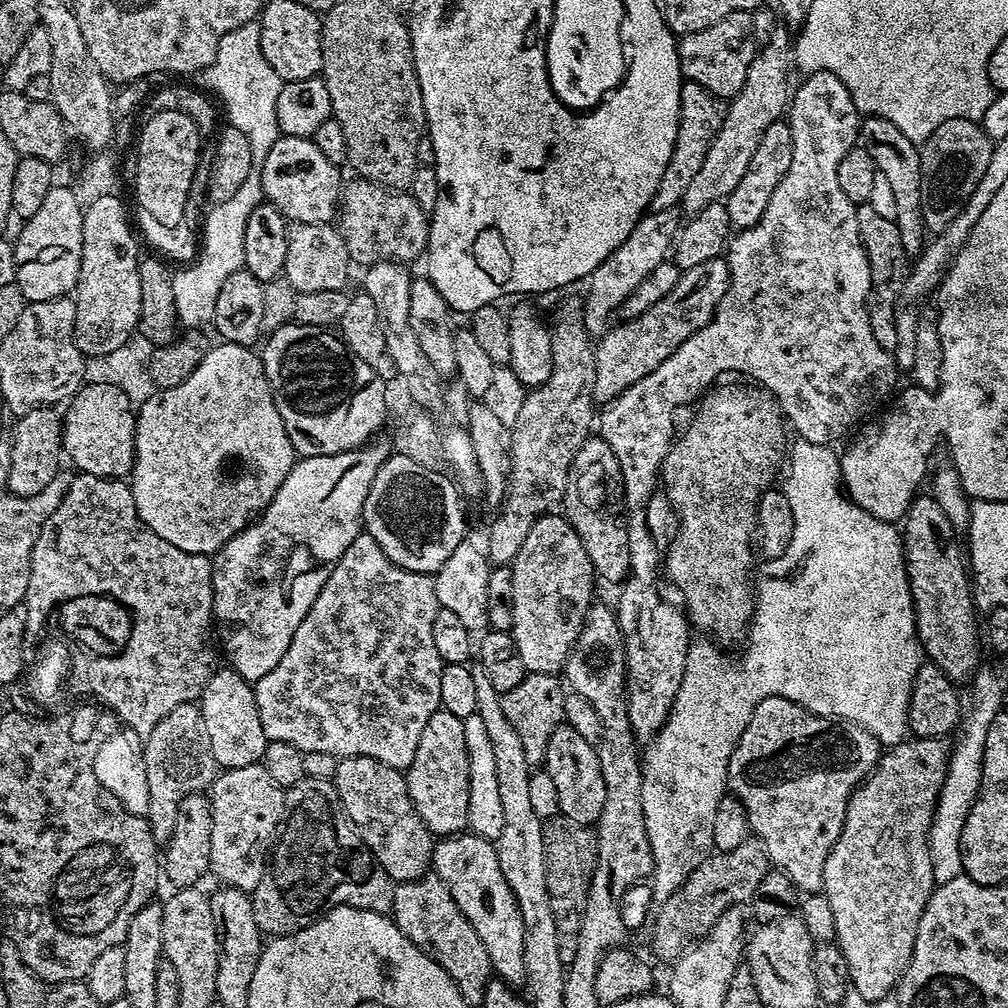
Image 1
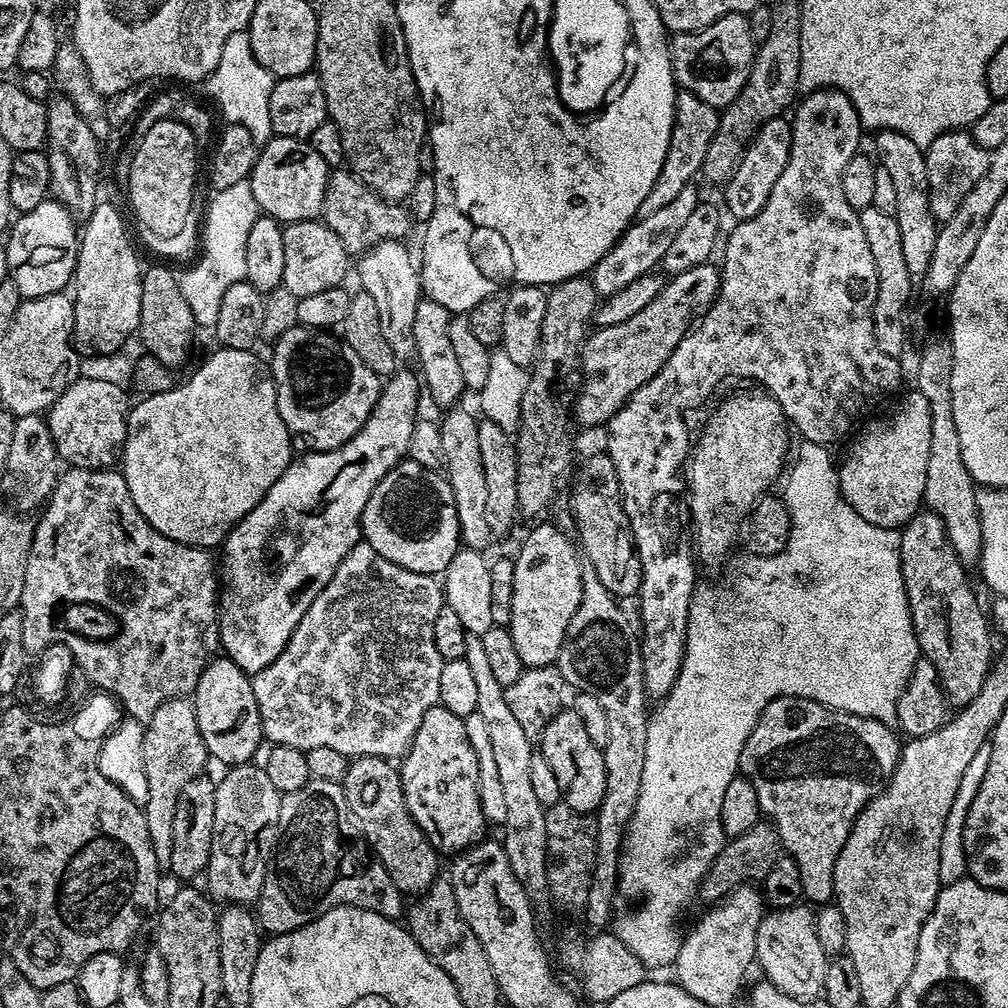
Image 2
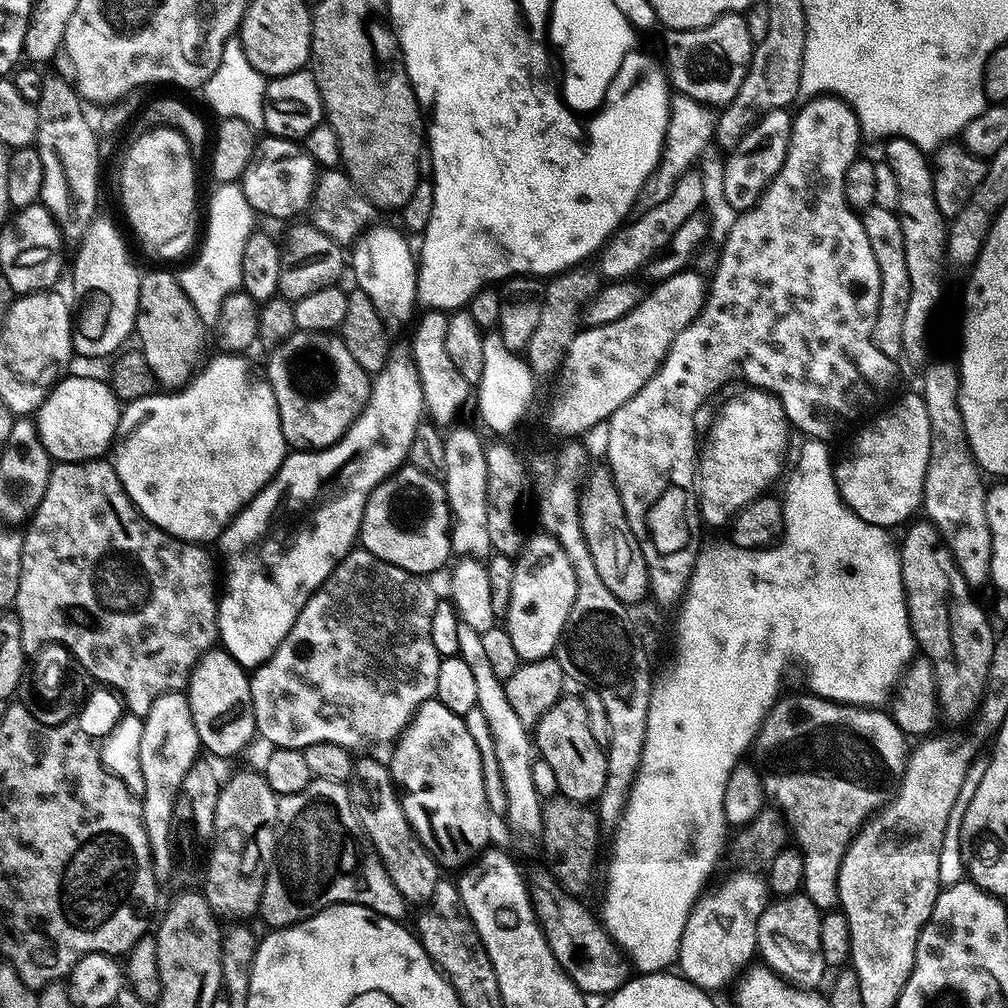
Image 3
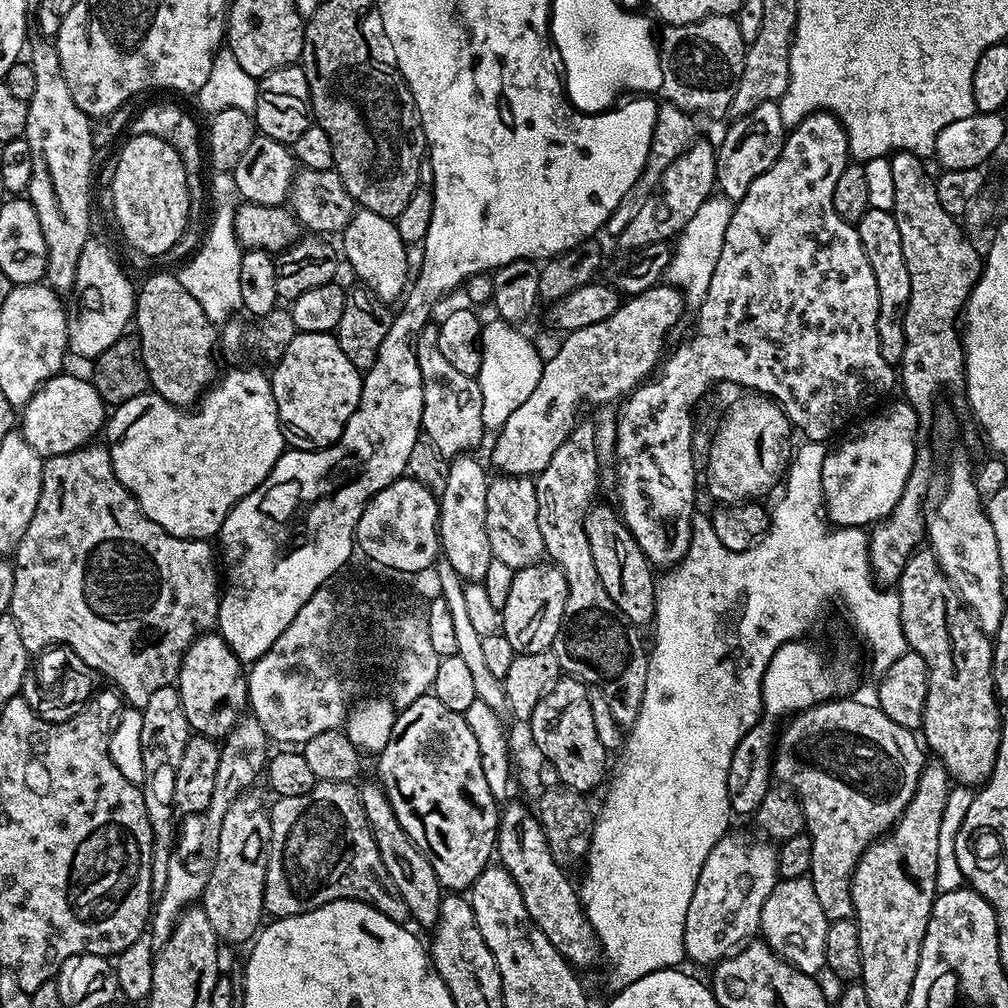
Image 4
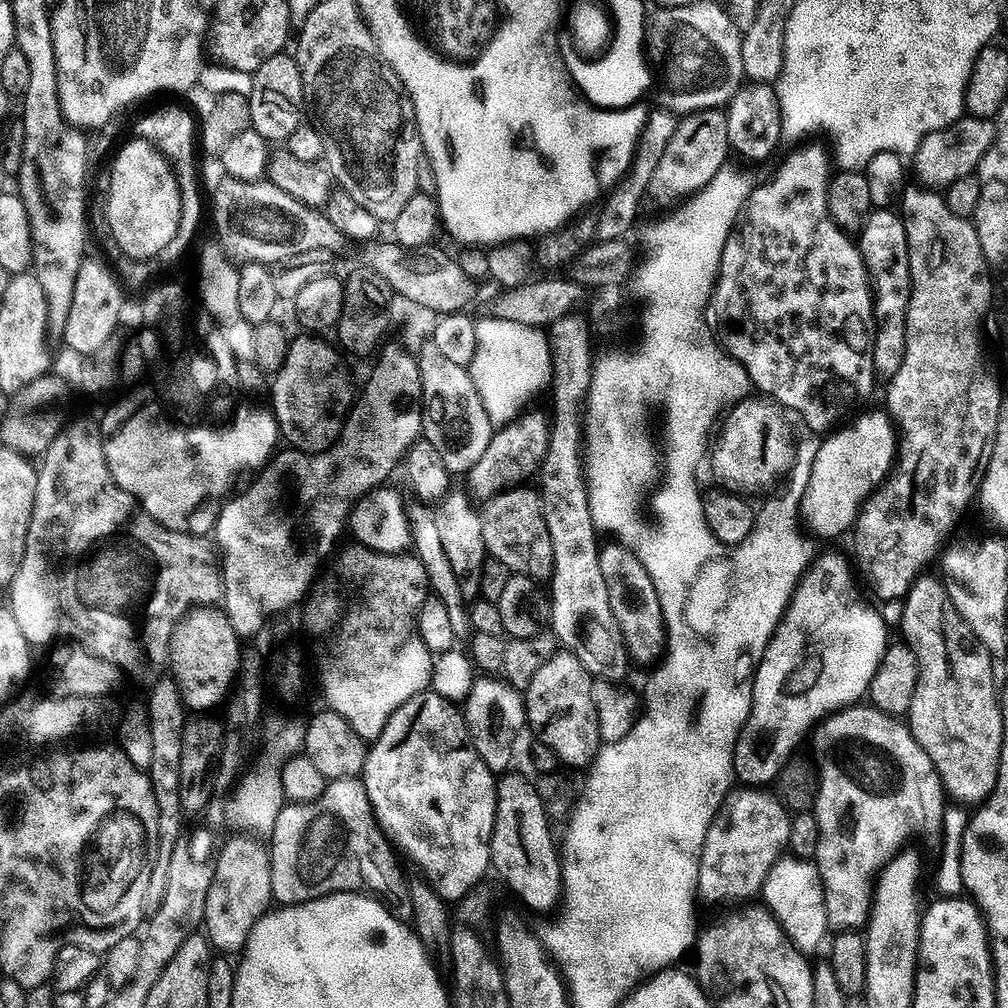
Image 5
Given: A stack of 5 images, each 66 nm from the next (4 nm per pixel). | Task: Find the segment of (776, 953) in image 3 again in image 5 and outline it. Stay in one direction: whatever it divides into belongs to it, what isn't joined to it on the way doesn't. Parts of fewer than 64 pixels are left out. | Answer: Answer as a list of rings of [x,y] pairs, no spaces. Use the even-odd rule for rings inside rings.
[[[791,854],[781,855],[764,880],[763,896],[768,911],[780,923],[781,930],[798,951],[813,954],[819,950],[820,943],[822,948],[829,935],[830,925],[824,905],[824,883],[812,860],[802,860]]]

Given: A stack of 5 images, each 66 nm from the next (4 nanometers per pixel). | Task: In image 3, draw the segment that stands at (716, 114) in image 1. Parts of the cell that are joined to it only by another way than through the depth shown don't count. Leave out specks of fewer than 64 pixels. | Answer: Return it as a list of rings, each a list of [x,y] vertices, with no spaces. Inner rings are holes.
[[[673,91],[668,97],[668,121],[664,134],[664,145],[660,151],[658,162],[646,178],[638,197],[641,209],[658,206],[658,202],[666,202],[680,176],[693,169],[696,159],[703,154],[714,140],[714,116],[705,105],[698,103],[694,98],[686,94]]]

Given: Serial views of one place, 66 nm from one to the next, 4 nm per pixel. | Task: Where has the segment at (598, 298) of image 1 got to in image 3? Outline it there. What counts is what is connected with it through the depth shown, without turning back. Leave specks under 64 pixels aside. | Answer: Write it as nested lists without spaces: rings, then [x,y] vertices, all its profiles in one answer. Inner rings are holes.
[[[691,170],[680,176],[674,186],[670,198],[666,202],[658,202],[658,206],[643,209],[636,221],[625,223],[608,237],[608,243],[598,253],[598,267],[601,277],[628,278],[639,273],[644,265],[656,255],[670,238],[696,212],[701,211],[700,203],[704,200],[704,180],[696,170]]]

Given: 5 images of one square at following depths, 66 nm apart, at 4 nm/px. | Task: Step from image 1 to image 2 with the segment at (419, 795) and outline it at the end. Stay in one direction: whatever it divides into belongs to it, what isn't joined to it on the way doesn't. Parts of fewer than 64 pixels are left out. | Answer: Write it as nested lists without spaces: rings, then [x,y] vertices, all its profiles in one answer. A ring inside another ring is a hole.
[[[442,707],[426,710],[422,724],[414,734],[412,744],[404,753],[398,764],[402,790],[406,798],[406,806],[418,822],[418,826],[426,834],[437,853],[452,852],[459,854],[467,852],[475,844],[485,839],[486,821],[482,814],[480,795],[478,794],[478,758],[470,746],[470,738],[466,738],[464,717],[450,714],[450,710]]]

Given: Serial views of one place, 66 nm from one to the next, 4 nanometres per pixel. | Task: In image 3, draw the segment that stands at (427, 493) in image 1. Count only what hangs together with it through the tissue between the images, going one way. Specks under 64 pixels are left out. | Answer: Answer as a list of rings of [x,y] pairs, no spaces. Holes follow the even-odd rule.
[[[402,466],[368,495],[358,540],[367,552],[382,558],[382,562],[390,562],[407,572],[429,574],[438,571],[444,563],[449,563],[448,556],[453,555],[451,530],[452,511],[448,508],[443,483],[430,474],[422,474],[422,470]]]

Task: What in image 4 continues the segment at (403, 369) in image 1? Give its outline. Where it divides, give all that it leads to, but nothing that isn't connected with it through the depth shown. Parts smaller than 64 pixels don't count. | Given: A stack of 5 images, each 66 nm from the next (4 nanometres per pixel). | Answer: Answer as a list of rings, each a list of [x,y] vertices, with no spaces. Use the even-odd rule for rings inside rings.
[[[360,208],[353,212],[350,222],[344,227],[342,239],[344,239],[343,259],[352,267],[353,274],[360,279],[357,281],[363,287],[369,288],[385,302],[396,299],[399,301],[405,295],[410,284],[409,249],[402,242],[395,223],[389,217],[374,214],[369,208]],[[374,256],[379,256],[378,263],[374,262]]]

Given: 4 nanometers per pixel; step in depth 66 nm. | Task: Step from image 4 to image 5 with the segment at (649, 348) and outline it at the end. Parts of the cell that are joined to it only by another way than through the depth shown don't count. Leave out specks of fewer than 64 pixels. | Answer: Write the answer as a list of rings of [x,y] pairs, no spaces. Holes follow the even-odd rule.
[[[525,410],[516,417],[497,427],[490,438],[490,446],[482,458],[478,458],[476,465],[466,476],[472,482],[470,492],[477,501],[488,502],[505,493],[509,488],[523,485],[537,475],[539,466],[548,452],[548,437],[550,435],[549,417],[540,412]]]

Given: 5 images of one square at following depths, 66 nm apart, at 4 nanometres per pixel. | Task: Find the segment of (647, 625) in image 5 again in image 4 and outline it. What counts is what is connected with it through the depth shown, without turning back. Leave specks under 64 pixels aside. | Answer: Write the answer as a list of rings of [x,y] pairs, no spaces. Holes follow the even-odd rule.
[[[593,503],[588,509],[588,517],[584,520],[586,526],[586,536],[590,538],[590,554],[594,554],[594,566],[598,569],[598,578],[602,578],[602,586],[606,586],[606,594],[614,598],[614,606],[622,610],[624,617],[630,623],[637,626],[643,624],[651,625],[656,615],[656,589],[658,587],[657,577],[652,577],[654,573],[653,565],[642,554],[638,542],[630,534],[630,530],[624,525],[624,517],[620,515],[615,507],[608,504]]]

